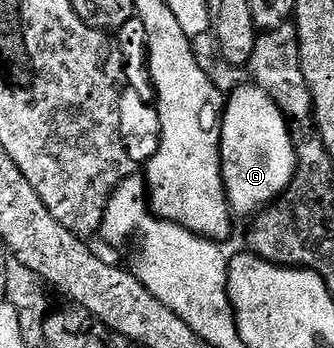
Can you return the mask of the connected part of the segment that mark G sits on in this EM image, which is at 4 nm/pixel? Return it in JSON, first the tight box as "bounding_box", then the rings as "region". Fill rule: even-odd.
{"bounding_box":[221,84,297,215],"region":[[[255,84],[241,86],[232,95],[228,95],[225,113],[221,115],[221,171],[225,196],[229,209],[234,215],[256,215],[269,203],[280,196],[289,187],[293,173],[297,171],[297,147],[293,144],[290,123],[287,115],[277,107],[275,102]]]}

